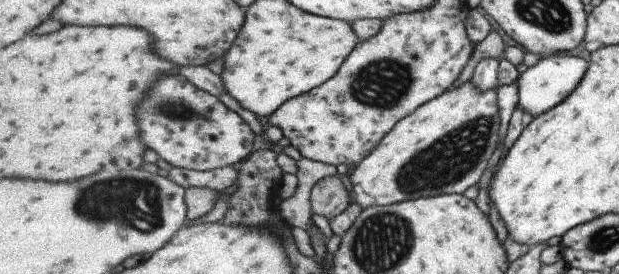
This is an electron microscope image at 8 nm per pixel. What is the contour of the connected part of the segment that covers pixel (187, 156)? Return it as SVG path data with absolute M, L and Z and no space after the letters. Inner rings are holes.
M177 76L161 78L161 82L157 82L157 86L149 90L149 94L145 94L141 110L137 110L137 118L141 120L141 138L145 140L145 146L154 150L173 167L211 171L221 167L237 166L254 152L255 132L237 112L227 108L217 95L201 90Z

